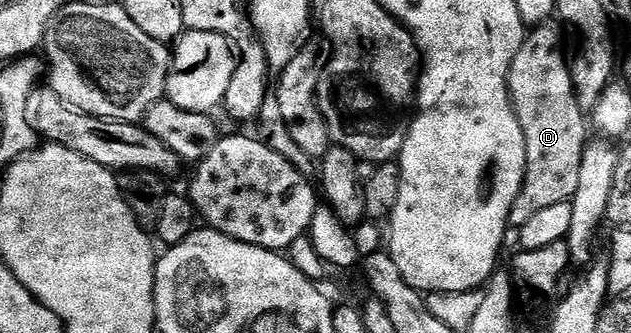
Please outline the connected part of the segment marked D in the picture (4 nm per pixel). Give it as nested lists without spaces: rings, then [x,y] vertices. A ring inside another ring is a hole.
[[[555,23],[534,26],[509,67],[507,89],[525,135],[527,156],[523,186],[511,208],[510,224],[515,227],[529,223],[533,215],[557,203],[572,200],[580,178],[582,155],[589,144],[589,121],[573,91],[569,57],[566,52],[563,54],[562,32]]]

